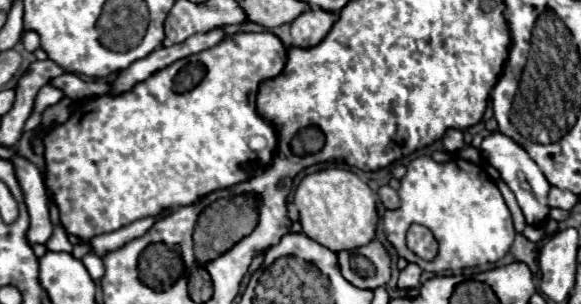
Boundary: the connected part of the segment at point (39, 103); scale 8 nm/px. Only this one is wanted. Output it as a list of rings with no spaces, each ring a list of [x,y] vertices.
[[[45,84],[39,90],[37,98],[35,98],[33,114],[29,116],[29,126],[41,126],[41,114],[43,114],[43,110],[49,108],[49,106],[53,106],[53,104],[57,104],[61,98],[63,98],[63,92],[61,90],[53,88],[51,84]]]

